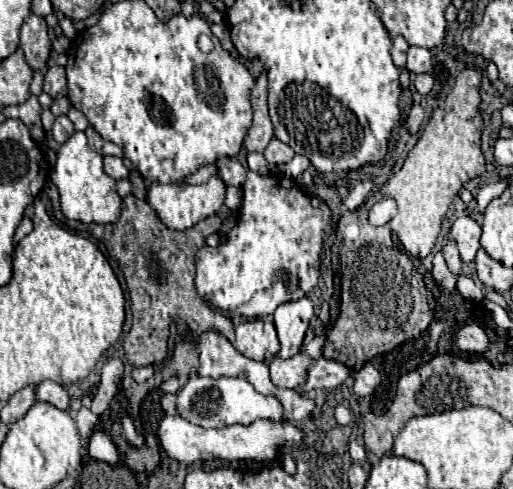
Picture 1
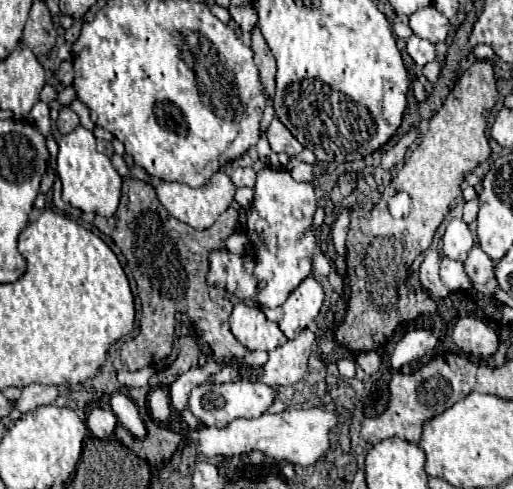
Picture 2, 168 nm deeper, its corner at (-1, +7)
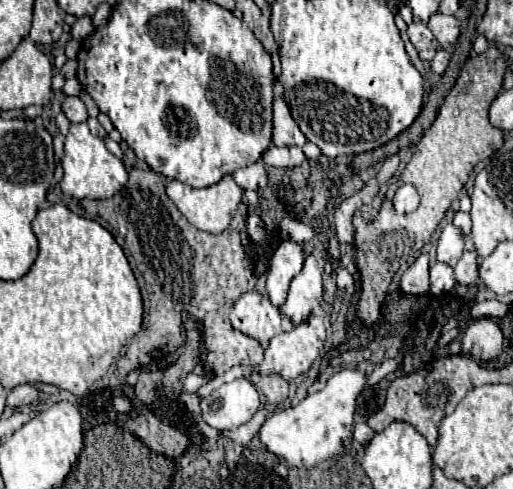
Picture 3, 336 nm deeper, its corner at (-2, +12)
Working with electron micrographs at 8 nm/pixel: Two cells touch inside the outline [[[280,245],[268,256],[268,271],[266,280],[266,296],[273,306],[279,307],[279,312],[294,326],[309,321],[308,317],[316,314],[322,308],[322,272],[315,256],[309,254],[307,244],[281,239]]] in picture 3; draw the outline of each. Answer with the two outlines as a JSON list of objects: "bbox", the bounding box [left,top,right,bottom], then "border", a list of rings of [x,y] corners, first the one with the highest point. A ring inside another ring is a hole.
[{"bbox":[266,239,309,307],"border":[[[281,239],[280,245],[268,256],[266,296],[273,306],[279,307],[286,301],[288,289],[294,276],[302,271],[309,253],[307,244]]]},{"bbox":[279,253,323,326],"border":[[[308,253],[302,271],[290,283],[286,301],[279,306],[279,312],[294,326],[309,321],[318,311],[314,308],[322,308],[323,280],[318,265],[315,256]]]}]

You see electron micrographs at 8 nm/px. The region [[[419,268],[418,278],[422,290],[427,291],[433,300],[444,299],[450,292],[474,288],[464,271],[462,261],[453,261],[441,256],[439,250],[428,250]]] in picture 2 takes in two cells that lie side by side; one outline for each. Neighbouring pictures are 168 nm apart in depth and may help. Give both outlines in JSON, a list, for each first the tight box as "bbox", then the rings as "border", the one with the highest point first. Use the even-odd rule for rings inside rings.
[{"bbox":[418,250,450,301],"border":[[[428,250],[424,253],[424,259],[419,268],[418,278],[422,290],[427,291],[433,300],[439,301],[450,295],[450,291],[443,285],[440,278],[439,250]]]},{"bbox":[439,256,474,292],"border":[[[441,256],[439,273],[443,285],[450,292],[467,292],[468,289],[474,288],[471,280],[465,274],[462,261],[453,261],[448,257]]]}]

